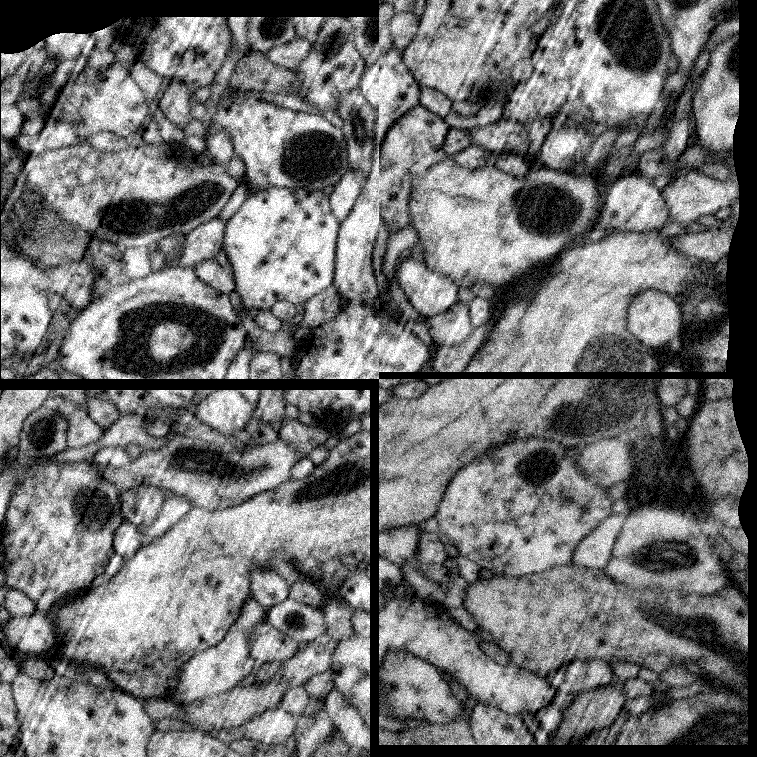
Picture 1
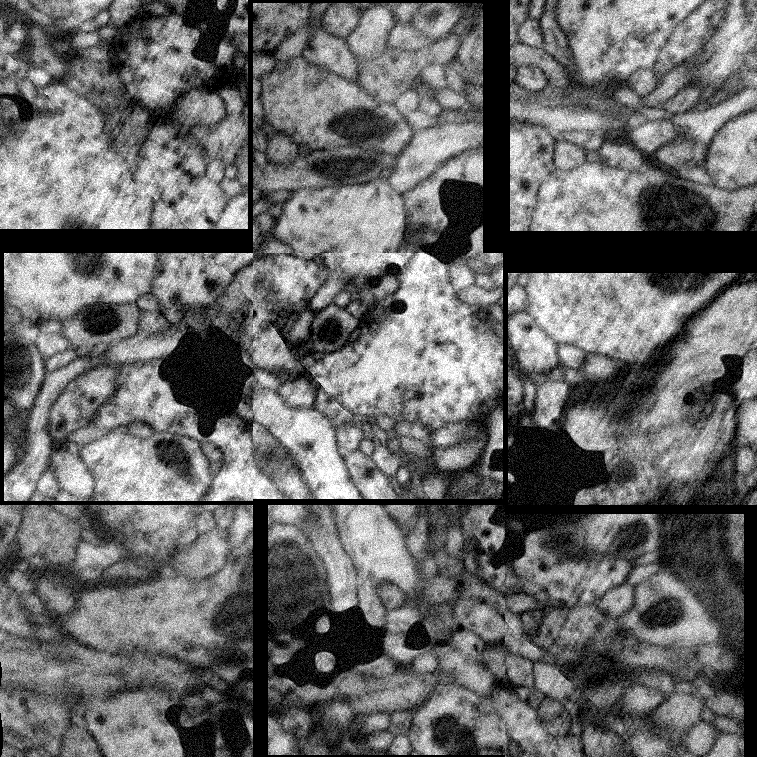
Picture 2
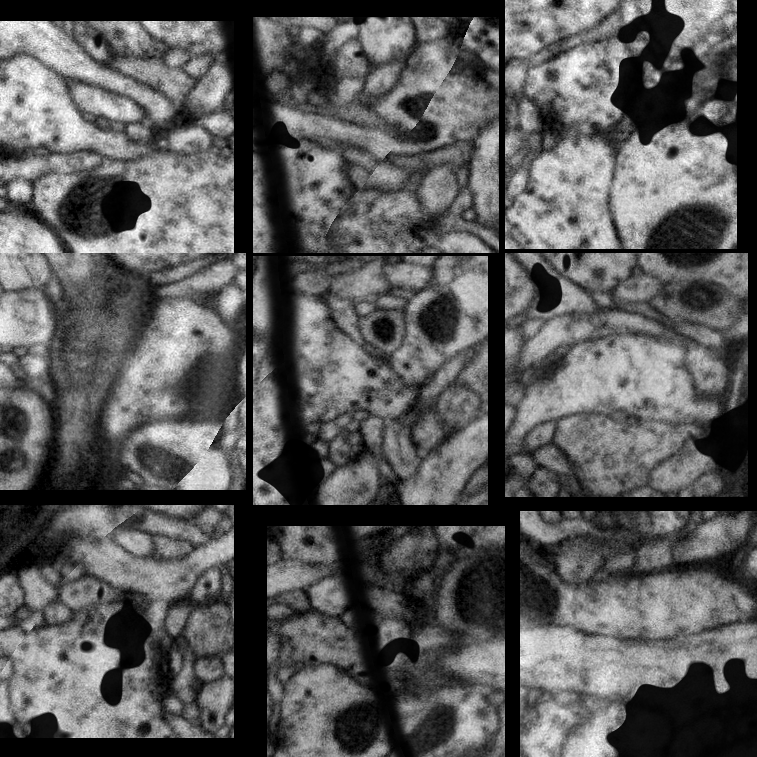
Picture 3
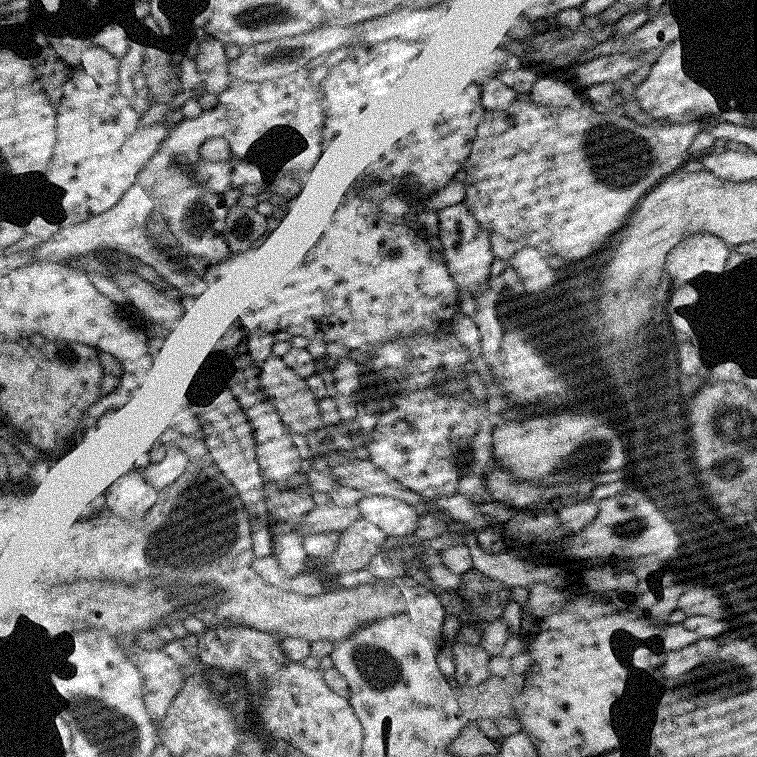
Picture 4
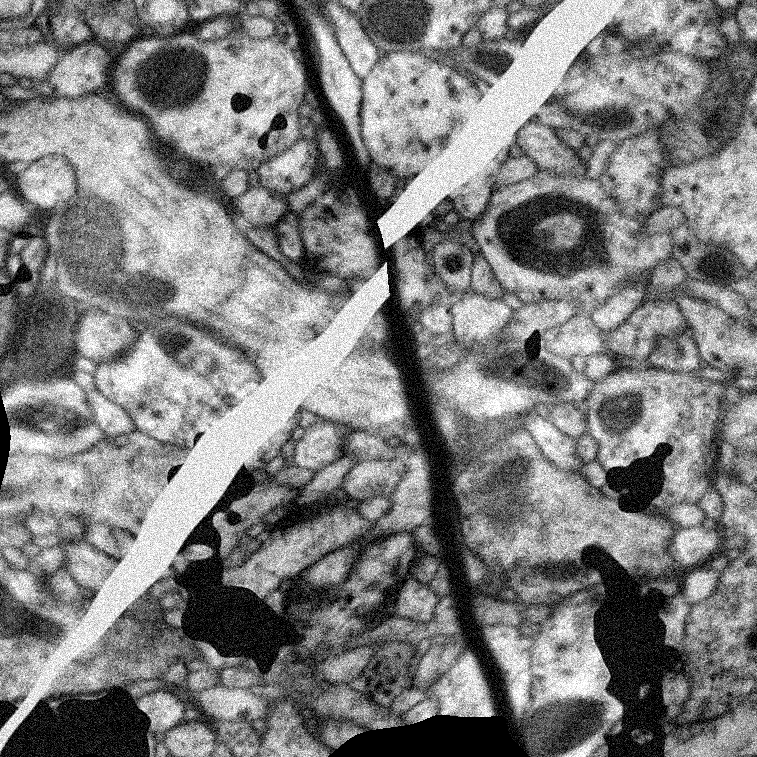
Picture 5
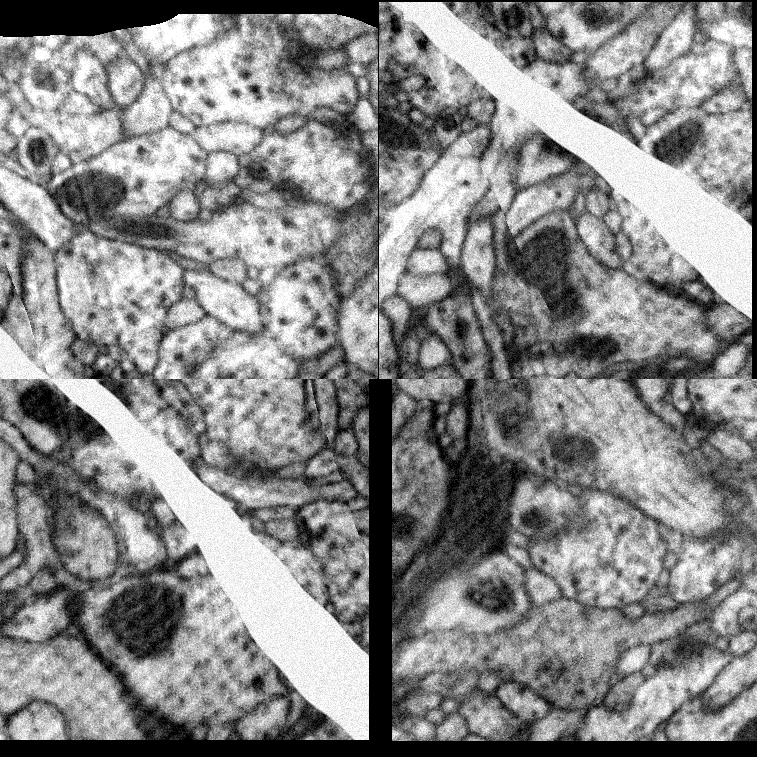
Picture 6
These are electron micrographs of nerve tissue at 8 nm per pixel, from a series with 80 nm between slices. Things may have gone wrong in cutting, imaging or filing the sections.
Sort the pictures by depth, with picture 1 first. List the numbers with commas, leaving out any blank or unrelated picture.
1, 5, 6, 2, 4, 3

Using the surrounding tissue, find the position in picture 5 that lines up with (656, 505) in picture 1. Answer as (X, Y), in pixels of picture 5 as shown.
(37, 367)

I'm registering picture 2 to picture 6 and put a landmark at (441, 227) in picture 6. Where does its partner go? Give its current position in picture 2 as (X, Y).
(384, 585)

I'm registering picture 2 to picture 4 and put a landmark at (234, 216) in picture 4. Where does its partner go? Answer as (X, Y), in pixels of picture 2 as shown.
(325, 315)

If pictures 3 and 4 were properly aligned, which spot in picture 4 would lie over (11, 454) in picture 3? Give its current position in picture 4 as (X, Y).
(721, 462)

